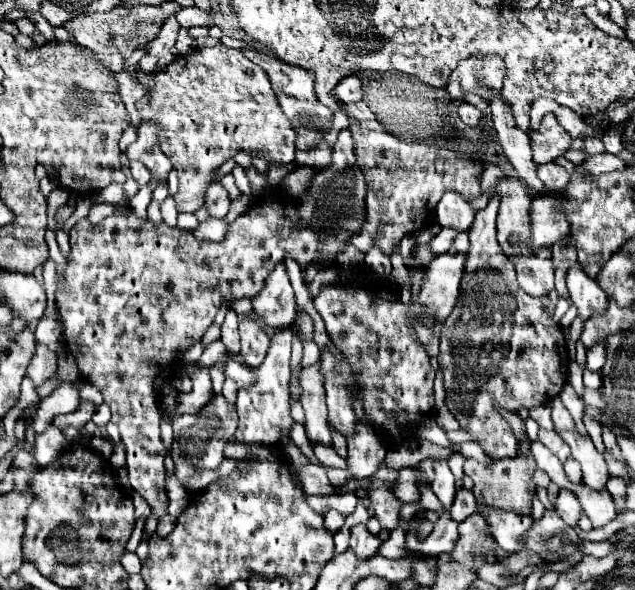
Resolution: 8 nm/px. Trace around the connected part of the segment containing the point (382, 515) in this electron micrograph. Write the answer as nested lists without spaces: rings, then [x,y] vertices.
[[[384,465],[374,473],[372,487],[368,491],[374,503],[374,515],[378,517],[382,529],[392,531],[400,517],[400,501],[392,495],[392,483],[398,479],[398,471],[390,471]]]

